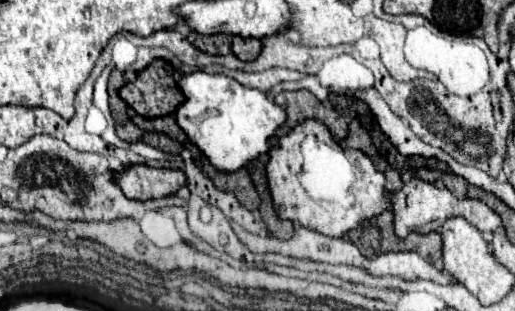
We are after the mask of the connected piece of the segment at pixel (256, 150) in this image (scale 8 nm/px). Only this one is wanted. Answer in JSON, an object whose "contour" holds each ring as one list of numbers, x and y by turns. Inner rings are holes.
{"contour":[[198,70,182,76,178,86,186,96,186,102,176,110,178,126,208,156,212,166,224,172,240,170,244,164,268,152,268,138,286,120,284,108,272,102,266,92,246,88,226,74]]}

